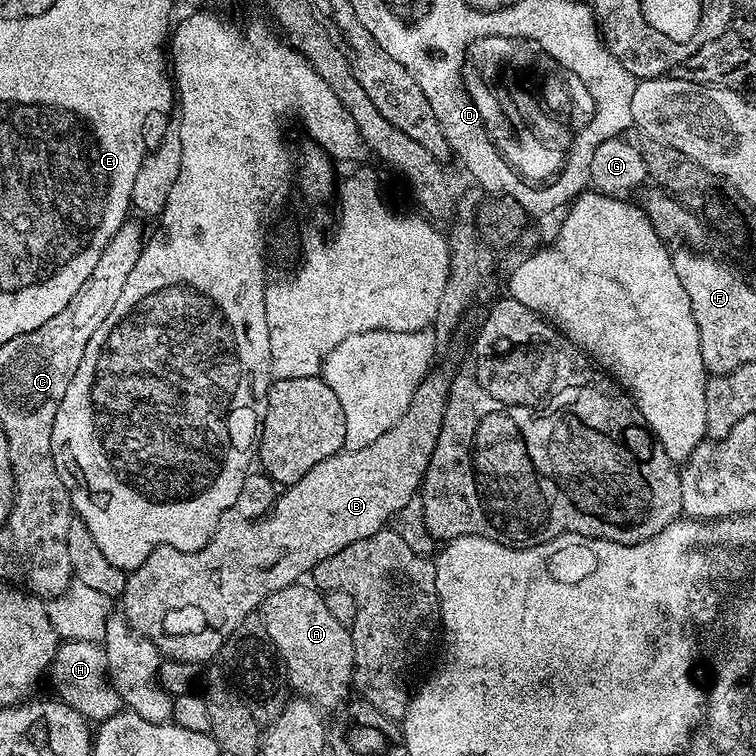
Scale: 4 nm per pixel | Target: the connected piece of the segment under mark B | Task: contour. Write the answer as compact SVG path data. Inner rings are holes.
M437 370L429 371L424 377L422 383L417 386L416 393L412 396L412 400L408 403L406 414L402 414L402 418L390 430L386 430L386 434L382 434L382 438L378 438L378 442L374 442L365 448L349 448L335 452L330 458L326 458L322 462L318 462L318 466L306 470L306 474L302 474L302 478L298 478L298 482L287 485L277 495L275 505L271 511L265 513L256 519L248 519L237 510L222 514L222 518L218 522L218 526L214 530L212 540L206 546L202 546L193 552L183 552L174 546L166 546L160 544L150 554L150 558L146 558L146 562L142 562L142 566L133 568L127 573L128 581L124 587L122 603L122 615L126 623L134 629L138 634L142 634L150 642L154 642L154 646L160 652L161 657L170 660L180 660L183 664L203 665L203 660L212 660L221 655L224 651L224 643L226 638L230 638L230 634L234 634L234 630L244 620L249 619L253 615L252 612L261 607L265 598L270 594L274 594L278 590L286 590L286 586L301 583L311 573L318 562L322 562L326 558L330 558L334 554L338 554L338 550L346 550L346 546L350 546L354 542L362 542L362 538L370 538L370 534L380 531L393 518L396 518L404 506L412 500L417 499L420 482L423 480L430 458L434 454L434 446L438 446L438 434L442 430L442 418L446 410L446 402L448 401L448 385L449 377L443 376Z

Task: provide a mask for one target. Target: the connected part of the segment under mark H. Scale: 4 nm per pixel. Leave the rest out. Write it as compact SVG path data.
M64 640L57 643L50 669L50 680L51 676L52 688L56 691L53 692L55 699L78 710L78 714L82 714L89 722L109 720L124 708L122 698L108 679L106 654L99 643L91 640Z

